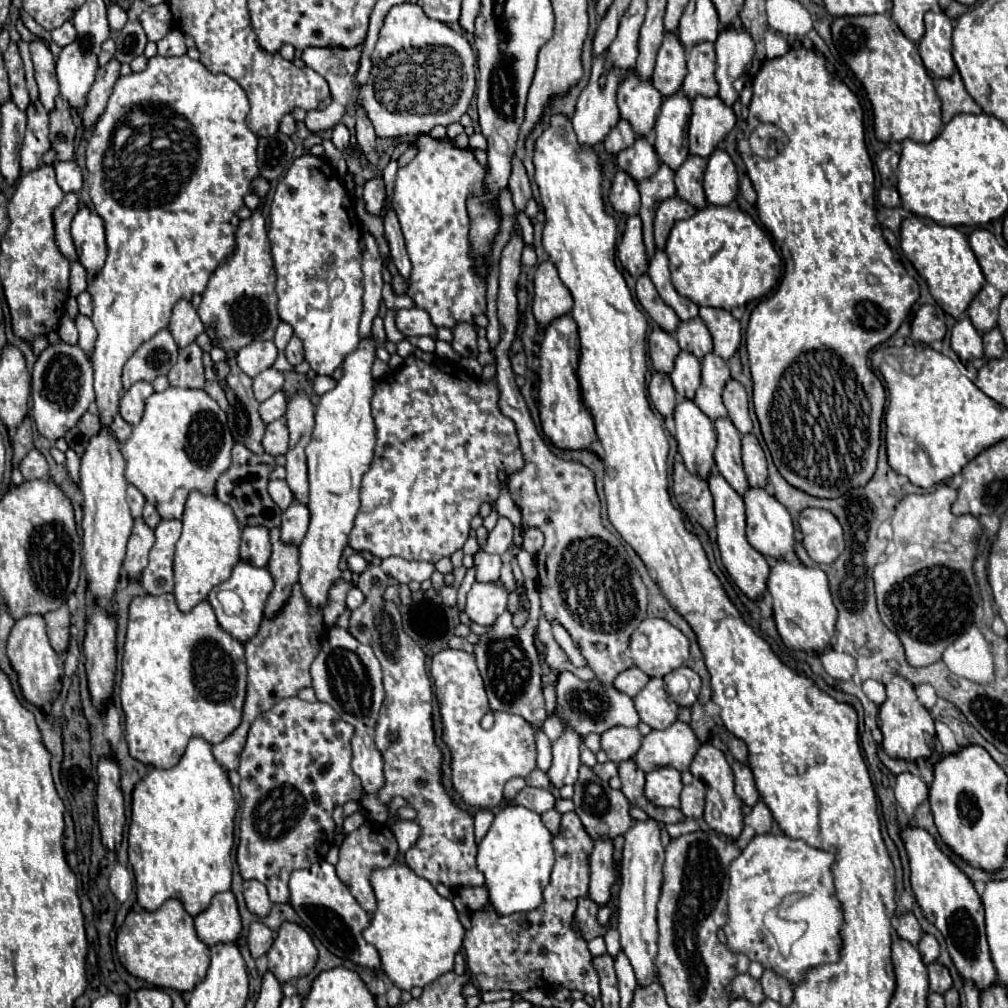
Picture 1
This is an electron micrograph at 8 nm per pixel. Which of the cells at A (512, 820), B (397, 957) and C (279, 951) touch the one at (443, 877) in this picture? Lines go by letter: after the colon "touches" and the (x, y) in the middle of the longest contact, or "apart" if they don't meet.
A: touches (478, 867)
B: touches (416, 874)
C: apart

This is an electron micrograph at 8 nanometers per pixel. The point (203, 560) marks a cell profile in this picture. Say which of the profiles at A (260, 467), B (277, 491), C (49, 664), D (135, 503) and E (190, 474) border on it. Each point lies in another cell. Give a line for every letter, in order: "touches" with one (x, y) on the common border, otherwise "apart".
A: touches (230, 509)
B: apart
C: apart
D: apart
E: touches (188, 496)

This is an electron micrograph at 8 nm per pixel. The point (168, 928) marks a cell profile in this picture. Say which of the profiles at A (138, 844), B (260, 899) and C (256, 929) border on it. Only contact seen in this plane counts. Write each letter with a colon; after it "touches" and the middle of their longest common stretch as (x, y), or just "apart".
A: touches (164, 902)
B: apart
C: apart

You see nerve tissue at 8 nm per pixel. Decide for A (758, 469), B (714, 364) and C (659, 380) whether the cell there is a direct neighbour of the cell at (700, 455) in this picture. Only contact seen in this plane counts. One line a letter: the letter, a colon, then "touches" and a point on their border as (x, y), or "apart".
A: apart
B: touches (702, 411)
C: touches (675, 407)

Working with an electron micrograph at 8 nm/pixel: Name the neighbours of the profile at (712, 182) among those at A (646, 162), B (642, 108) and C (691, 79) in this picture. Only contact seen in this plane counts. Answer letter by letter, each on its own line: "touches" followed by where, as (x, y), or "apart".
A: apart
B: apart
C: apart

